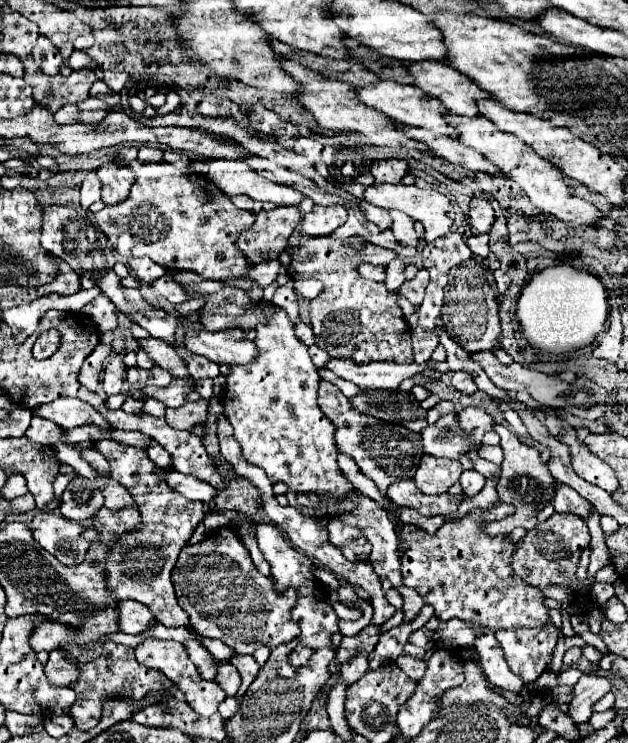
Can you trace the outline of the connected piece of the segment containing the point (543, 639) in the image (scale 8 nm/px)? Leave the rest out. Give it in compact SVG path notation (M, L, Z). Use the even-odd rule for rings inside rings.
M546 624L542 630L508 628L498 630L496 640L510 670L524 682L536 682L552 662L552 652L558 642L558 630L552 624Z

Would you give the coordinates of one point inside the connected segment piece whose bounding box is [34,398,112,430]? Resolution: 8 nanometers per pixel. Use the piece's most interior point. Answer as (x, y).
(68, 413)

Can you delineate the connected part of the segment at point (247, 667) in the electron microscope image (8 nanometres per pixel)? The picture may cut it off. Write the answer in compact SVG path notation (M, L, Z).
M234 654L230 660L228 660L230 664L234 664L236 668L238 668L238 672L240 672L240 676L242 676L242 686L240 686L240 690L238 690L238 698L242 698L244 694L246 694L246 690L248 690L248 686L254 682L254 678L258 676L258 672L260 672L260 668L258 668L258 664L254 662L254 658L252 656L238 656L238 654Z

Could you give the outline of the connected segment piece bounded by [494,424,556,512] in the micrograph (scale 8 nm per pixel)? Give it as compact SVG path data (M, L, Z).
M496 424L494 430L500 434L502 442L502 450L504 450L504 462L502 462L502 476L496 484L498 490L498 500L500 502L508 502L508 504L534 504L538 508L538 512L552 502L554 498L554 484L556 478L550 474L550 468L546 462L540 460L540 452L534 446L526 446L522 444L516 434L512 434L510 430L506 430L504 426Z

